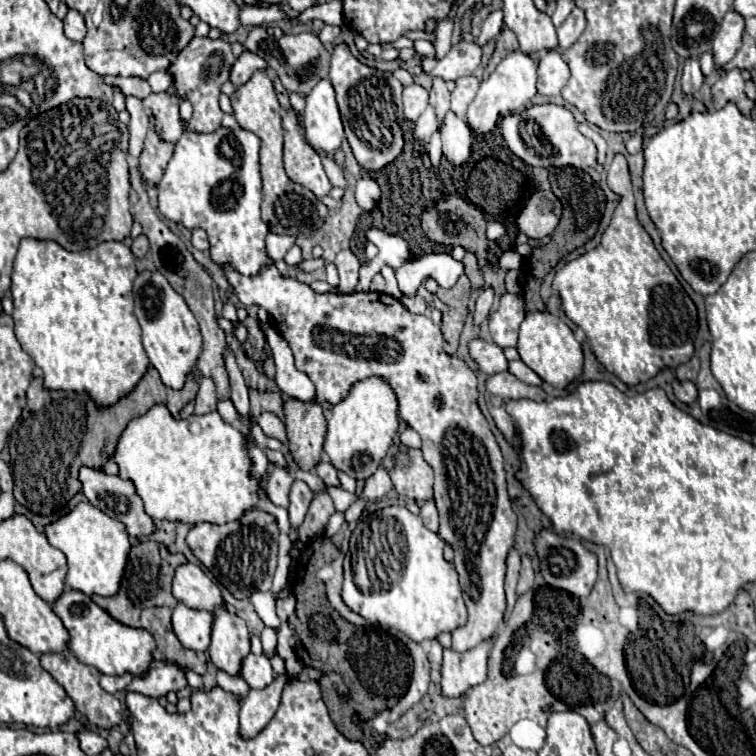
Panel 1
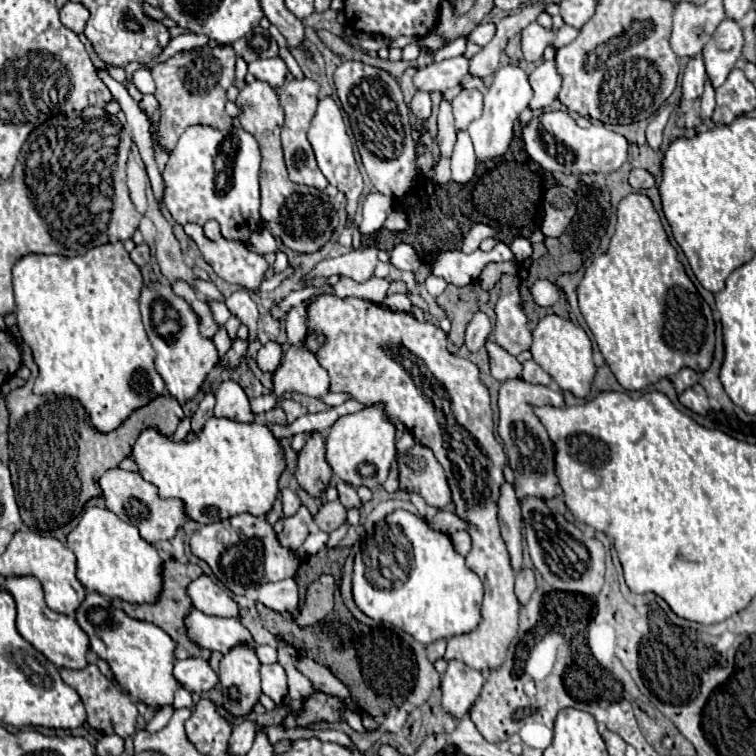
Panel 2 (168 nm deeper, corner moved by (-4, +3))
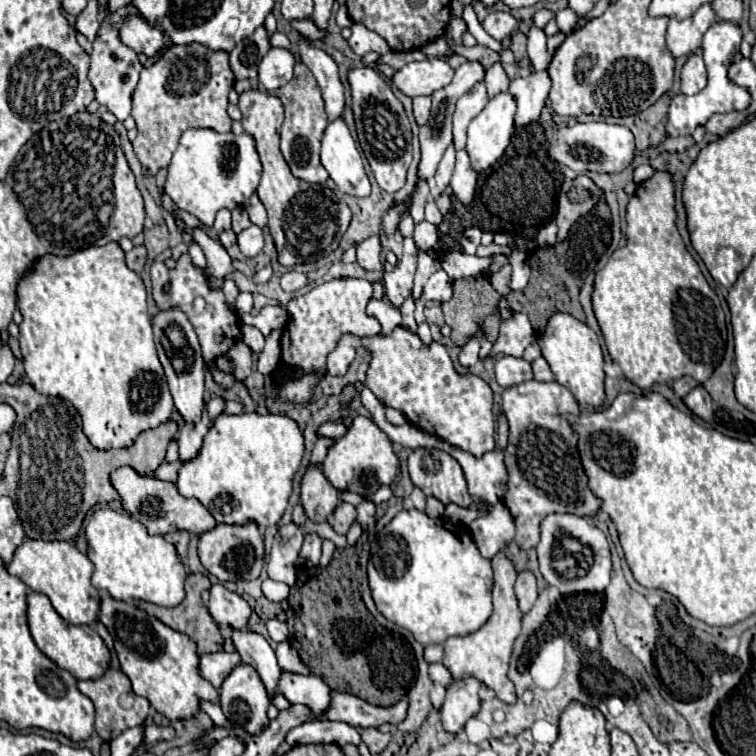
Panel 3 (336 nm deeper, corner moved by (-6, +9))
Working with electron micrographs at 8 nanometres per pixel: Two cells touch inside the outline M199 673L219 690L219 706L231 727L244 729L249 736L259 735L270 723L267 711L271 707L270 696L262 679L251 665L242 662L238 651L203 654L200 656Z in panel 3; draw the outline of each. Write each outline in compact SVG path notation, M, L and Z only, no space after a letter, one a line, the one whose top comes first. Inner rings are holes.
M222 650L217 653L203 654L200 656L199 673L219 690L226 677L240 664L242 664L242 658L238 651L226 653Z
M243 663L232 670L219 688L219 706L222 708L226 719L231 723L231 727L244 729L249 736L259 735L270 723L267 711L271 707L270 696L266 687L262 684L262 679L251 665Z

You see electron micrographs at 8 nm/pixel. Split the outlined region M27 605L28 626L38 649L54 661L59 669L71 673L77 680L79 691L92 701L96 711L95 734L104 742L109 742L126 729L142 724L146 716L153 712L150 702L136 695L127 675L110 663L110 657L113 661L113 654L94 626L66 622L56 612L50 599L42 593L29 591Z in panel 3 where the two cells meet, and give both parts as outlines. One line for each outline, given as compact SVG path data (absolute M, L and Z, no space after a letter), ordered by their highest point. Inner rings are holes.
M29 591L27 598L27 619L30 634L36 646L46 657L50 658L59 669L65 669L77 681L93 681L103 677L103 673L113 666L113 654L104 644L102 637L96 632L94 626L72 625L66 622L54 609L50 599L42 593Z
M118 666L109 668L99 679L77 681L77 684L79 691L90 698L94 705L95 734L100 736L104 742L112 741L126 729L142 724L146 716L153 712L150 702L133 692L130 679L119 670Z

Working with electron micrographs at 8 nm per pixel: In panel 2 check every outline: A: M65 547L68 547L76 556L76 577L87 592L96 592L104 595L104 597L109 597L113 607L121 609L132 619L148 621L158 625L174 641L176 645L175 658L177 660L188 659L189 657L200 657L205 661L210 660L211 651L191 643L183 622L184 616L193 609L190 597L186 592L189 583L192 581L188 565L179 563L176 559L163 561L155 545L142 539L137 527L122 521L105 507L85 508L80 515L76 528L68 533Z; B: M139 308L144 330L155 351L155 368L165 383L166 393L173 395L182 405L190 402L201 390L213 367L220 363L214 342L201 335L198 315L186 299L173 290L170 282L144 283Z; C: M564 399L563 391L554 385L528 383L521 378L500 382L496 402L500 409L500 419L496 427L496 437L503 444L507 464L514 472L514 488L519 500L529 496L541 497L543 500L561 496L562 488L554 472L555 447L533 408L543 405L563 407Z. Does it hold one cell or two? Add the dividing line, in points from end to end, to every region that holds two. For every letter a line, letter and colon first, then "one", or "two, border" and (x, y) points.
A: two, border (163, 561), (160, 567), (161, 585), (153, 602), (128, 602), (116, 597), (111, 600)
B: one
C: one

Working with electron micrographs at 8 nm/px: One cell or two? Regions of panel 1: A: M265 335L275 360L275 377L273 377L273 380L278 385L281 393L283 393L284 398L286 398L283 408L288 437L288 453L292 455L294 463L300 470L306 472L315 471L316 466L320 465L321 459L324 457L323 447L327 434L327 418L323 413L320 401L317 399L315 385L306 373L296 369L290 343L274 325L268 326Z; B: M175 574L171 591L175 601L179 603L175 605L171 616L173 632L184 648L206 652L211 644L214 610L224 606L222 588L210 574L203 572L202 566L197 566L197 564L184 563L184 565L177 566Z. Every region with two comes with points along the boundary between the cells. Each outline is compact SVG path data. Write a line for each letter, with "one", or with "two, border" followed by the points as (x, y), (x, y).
A: two, border (286, 399), (292, 398), (299, 401), (317, 400)
B: two, border (179, 603), (181, 601), (191, 609), (204, 609), (212, 613)

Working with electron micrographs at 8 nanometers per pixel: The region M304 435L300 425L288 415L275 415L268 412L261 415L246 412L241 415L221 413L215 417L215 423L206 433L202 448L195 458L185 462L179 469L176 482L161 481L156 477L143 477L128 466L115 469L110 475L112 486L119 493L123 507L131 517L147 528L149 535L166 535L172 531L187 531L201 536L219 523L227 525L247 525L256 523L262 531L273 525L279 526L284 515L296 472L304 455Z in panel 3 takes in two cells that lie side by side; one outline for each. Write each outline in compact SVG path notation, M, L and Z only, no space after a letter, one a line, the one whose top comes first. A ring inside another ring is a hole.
M222 412L215 417L215 423L206 433L196 457L185 462L177 471L175 484L183 497L198 499L217 523L243 526L253 522L263 531L273 525L279 526L279 521L288 507L293 489L292 481L300 467L304 445L302 428L286 414L275 415L268 412L261 415L246 412L241 415L226 415Z
M128 466L115 469L110 475L110 482L119 493L123 507L132 518L147 528L149 535L164 536L172 531L187 531L192 535L201 536L219 525L198 499L183 497L175 482L161 481L154 476L143 477Z

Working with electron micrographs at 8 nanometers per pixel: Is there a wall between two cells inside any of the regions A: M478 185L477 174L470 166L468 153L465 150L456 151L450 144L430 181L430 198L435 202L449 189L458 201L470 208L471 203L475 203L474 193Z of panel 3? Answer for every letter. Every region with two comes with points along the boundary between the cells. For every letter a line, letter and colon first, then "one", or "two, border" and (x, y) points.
A: two, border (457, 151), (454, 156), (454, 168), (448, 185), (449, 188)

